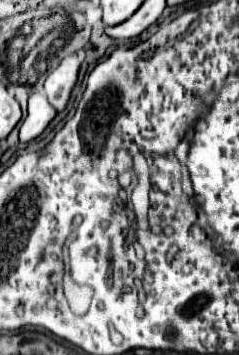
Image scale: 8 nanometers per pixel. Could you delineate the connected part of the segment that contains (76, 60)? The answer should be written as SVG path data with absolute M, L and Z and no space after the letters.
M69 54L67 58L61 60L61 64L49 72L47 80L45 80L45 92L49 102L61 112L69 100L71 88L77 82L77 74L79 74L79 66L81 66L81 56Z

